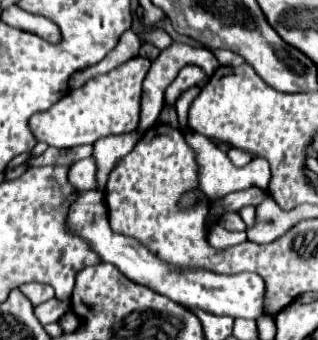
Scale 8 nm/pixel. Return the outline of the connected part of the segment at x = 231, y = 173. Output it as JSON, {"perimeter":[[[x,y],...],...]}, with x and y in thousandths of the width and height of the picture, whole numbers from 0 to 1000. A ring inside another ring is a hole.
{"perimeter":[[[597,379],[579,385],[579,409],[585,421],[610,438],[616,450],[616,485],[623,485],[623,538],[629,538],[629,556],[654,574],[660,591],[679,591],[730,562],[748,562],[748,556],[780,556],[780,550],[818,550],[818,556],[836,556],[843,538],[849,538],[849,485],[836,468],[824,462],[792,462],[792,474],[774,485],[774,491],[736,491],[711,456],[654,409],[654,403],[635,403]]]}

